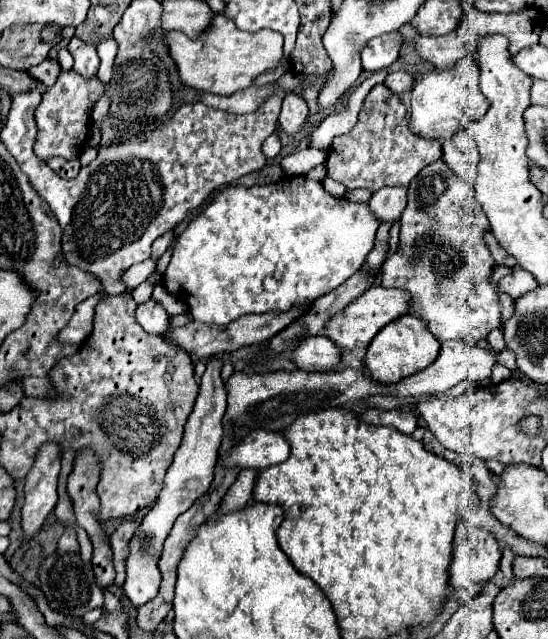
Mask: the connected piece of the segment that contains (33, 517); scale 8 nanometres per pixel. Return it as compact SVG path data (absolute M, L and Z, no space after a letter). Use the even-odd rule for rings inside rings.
M46 444L42 446L32 472L28 474L24 494L26 502L22 508L22 536L24 540L32 540L44 526L46 516L54 510L58 502L56 482L60 474L60 452L58 446Z

